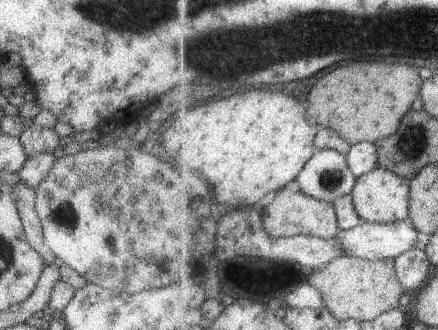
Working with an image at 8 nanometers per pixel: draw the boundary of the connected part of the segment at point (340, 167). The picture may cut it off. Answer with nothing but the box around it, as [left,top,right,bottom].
[298,149,358,202]

